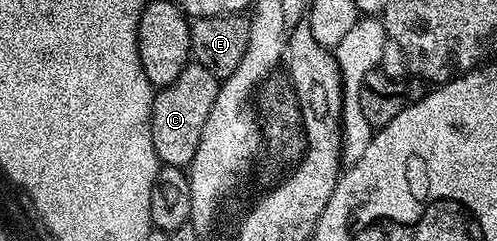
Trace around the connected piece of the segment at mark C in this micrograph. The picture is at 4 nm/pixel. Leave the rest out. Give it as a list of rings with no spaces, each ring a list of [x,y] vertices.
[[[189,63],[173,79],[173,83],[162,86],[155,94],[151,108],[151,134],[153,151],[157,151],[163,165],[178,169],[190,166],[193,155],[197,153],[197,143],[203,130],[205,119],[219,94],[220,78],[214,77],[205,67]]]

